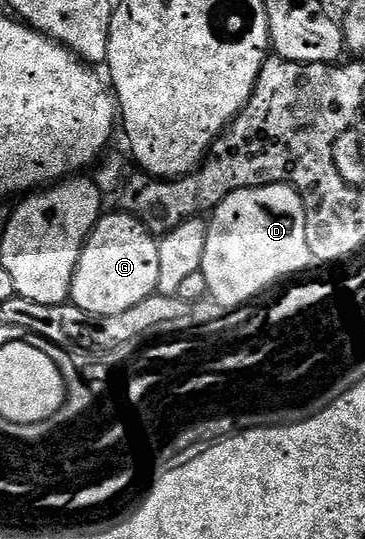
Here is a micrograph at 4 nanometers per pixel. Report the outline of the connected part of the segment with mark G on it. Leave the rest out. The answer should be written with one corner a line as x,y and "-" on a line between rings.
119,210
109,216
103,215
84,241
82,253
76,262
76,270
70,287
70,300
80,306
80,310
88,310
88,314
120,314
136,306
136,302
144,302
144,298
155,295
160,278
160,250
158,240
147,230
141,220
125,210

